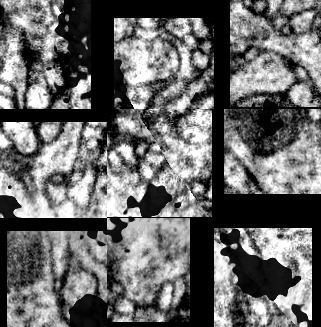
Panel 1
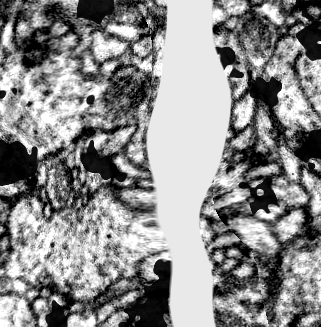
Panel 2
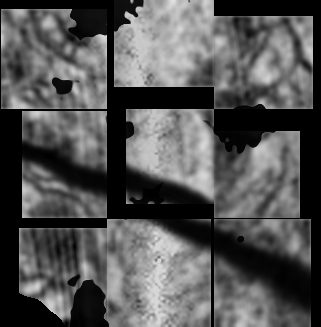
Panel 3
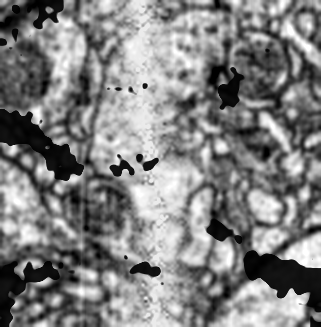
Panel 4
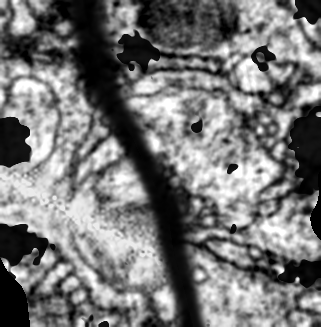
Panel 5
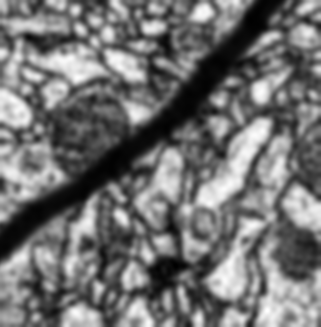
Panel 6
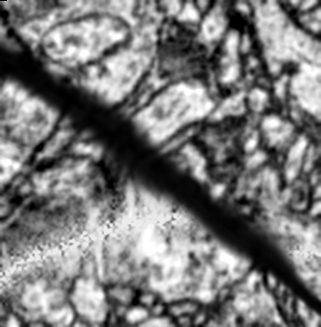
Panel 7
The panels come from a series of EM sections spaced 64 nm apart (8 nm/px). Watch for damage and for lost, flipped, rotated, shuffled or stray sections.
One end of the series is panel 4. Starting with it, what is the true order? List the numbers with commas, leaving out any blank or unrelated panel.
4, 7, 2, 5, 1, 3, 6

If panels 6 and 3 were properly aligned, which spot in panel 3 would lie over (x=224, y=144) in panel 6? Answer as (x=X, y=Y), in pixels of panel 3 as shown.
(x=119, y=253)

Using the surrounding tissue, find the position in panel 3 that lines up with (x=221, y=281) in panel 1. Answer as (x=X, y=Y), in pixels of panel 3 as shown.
(x=60, y=68)

